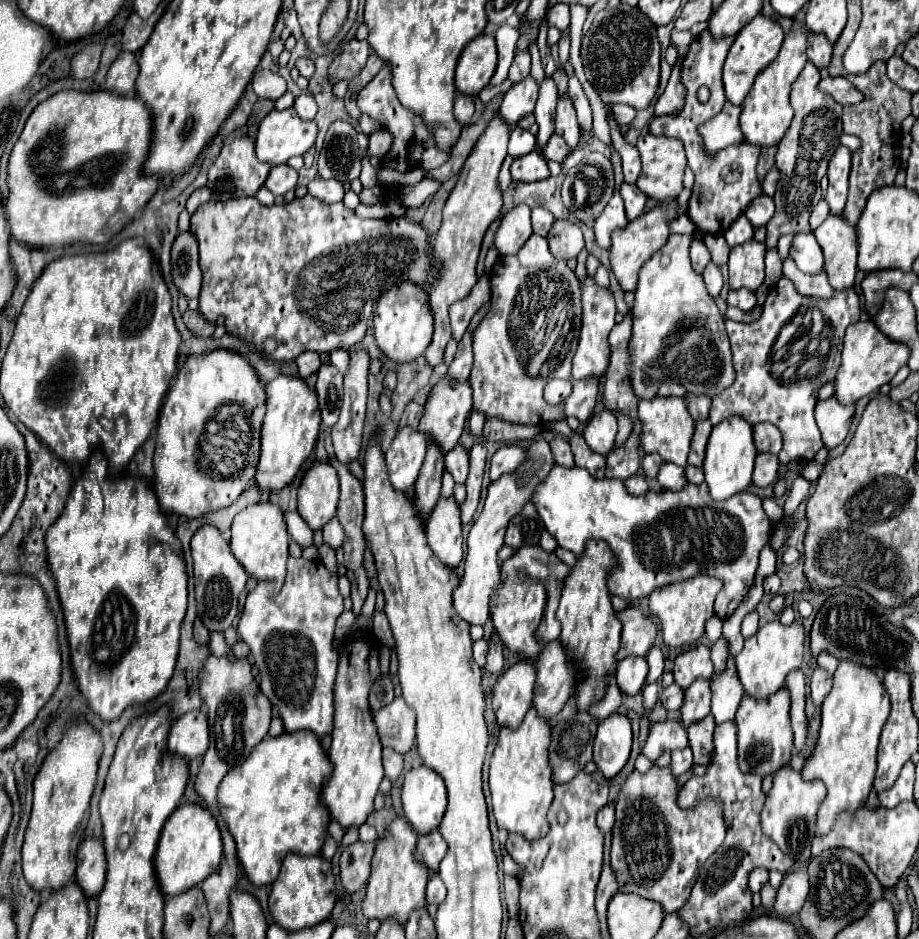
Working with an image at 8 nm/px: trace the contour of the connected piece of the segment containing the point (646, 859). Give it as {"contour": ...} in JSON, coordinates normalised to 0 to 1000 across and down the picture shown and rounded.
{"contour":[[[709,814],[705,822],[690,820],[677,835],[675,846],[670,850],[670,880],[666,884],[666,909],[664,922],[670,931],[670,939],[677,950],[692,952],[712,961],[718,961],[723,971],[738,971],[753,950],[753,944],[760,935],[760,924],[783,903],[790,890],[786,860],[783,856],[768,852],[766,858],[755,863],[744,863],[738,858],[738,829],[729,818],[720,818]]]}

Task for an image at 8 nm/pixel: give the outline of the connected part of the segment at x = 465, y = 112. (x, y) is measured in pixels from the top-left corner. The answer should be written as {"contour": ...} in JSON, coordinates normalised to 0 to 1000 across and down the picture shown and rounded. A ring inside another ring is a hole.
{"contour":[[[498,100],[496,109],[494,109],[494,126],[498,126],[498,128],[501,128],[503,136],[507,136],[507,134],[511,132],[514,121],[516,121],[516,111],[514,111],[514,104]]]}

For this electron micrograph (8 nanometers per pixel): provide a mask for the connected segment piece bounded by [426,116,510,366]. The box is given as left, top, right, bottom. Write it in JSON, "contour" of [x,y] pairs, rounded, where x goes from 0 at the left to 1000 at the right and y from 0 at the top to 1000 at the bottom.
{"contour":[[[535,126],[531,138],[520,147],[514,164],[509,166],[501,190],[490,204],[490,211],[483,219],[483,232],[477,249],[470,256],[472,279],[479,279],[481,292],[477,294],[477,305],[472,305],[472,313],[468,313],[468,328],[472,334],[472,358],[468,368],[464,371],[464,383],[468,390],[477,390],[483,383],[483,371],[492,360],[490,343],[487,343],[487,328],[503,319],[509,309],[518,300],[518,279],[522,271],[522,260],[531,241],[540,234],[546,222],[546,207],[542,202],[542,181],[546,170],[551,168],[551,153],[553,153],[555,138],[546,130],[546,126]]]}

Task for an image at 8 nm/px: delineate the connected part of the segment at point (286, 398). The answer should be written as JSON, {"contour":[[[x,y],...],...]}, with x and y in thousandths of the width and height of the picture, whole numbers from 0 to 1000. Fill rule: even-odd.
{"contour":[[[307,398],[289,409],[289,443],[285,452],[285,477],[279,511],[283,520],[307,522],[318,513],[329,494],[337,488],[348,460],[348,432],[344,415],[326,400]]]}

